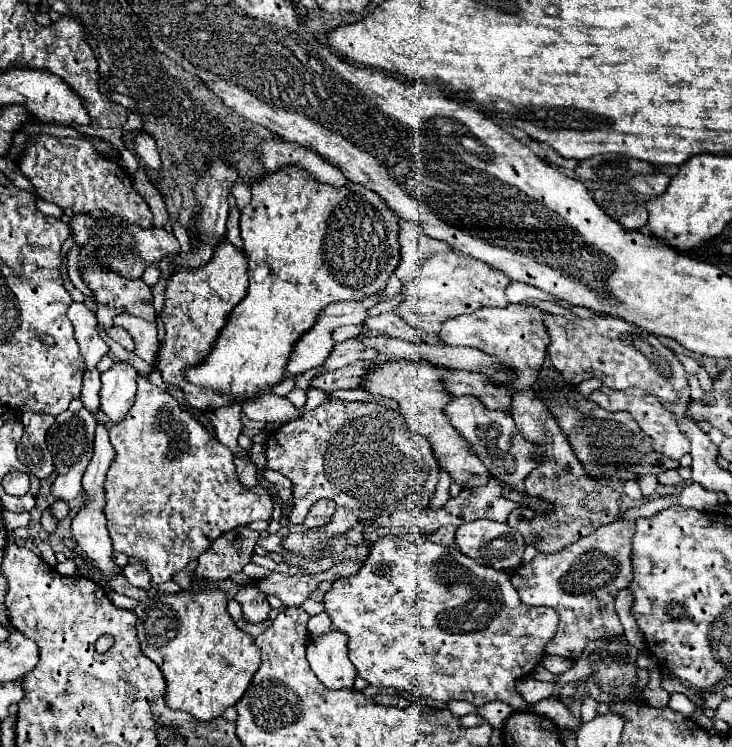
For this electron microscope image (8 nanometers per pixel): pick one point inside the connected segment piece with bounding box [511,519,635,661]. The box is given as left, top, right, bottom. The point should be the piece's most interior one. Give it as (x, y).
(581, 581)

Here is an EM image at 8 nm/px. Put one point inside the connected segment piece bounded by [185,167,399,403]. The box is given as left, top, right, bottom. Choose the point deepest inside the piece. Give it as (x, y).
(309, 245)

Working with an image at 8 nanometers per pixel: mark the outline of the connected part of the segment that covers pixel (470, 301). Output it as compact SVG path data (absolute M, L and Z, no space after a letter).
M455 251L445 255L433 255L423 263L423 269L419 271L417 277L403 283L401 287L403 301L393 309L393 313L405 319L411 327L419 331L437 333L441 329L441 323L447 317L473 313L487 305L505 307L509 303L505 295L505 287L509 283L511 283L509 277L505 277L501 271L473 257L467 257Z

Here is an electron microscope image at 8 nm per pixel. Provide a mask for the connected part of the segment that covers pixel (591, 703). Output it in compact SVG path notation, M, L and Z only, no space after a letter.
M585 697L583 705L581 705L581 721L583 723L591 721L597 715L597 709L599 709L599 703L593 697Z

